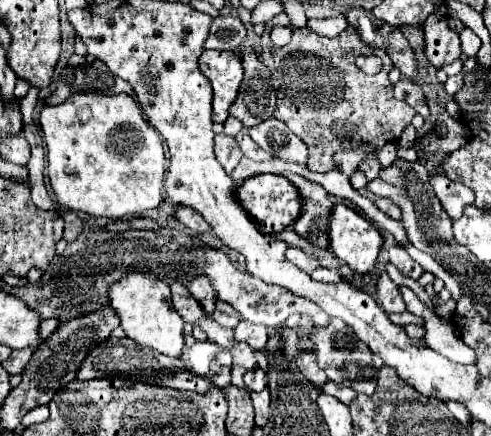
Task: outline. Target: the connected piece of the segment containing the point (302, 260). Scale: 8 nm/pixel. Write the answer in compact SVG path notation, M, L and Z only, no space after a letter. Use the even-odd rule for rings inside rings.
M289 248L287 250L287 256L289 256L289 260L293 262L293 264L297 264L301 270L305 270L305 272L313 272L315 268L319 268L319 264L309 256L309 254L305 254L305 252L301 252L301 250L297 250L297 248Z

